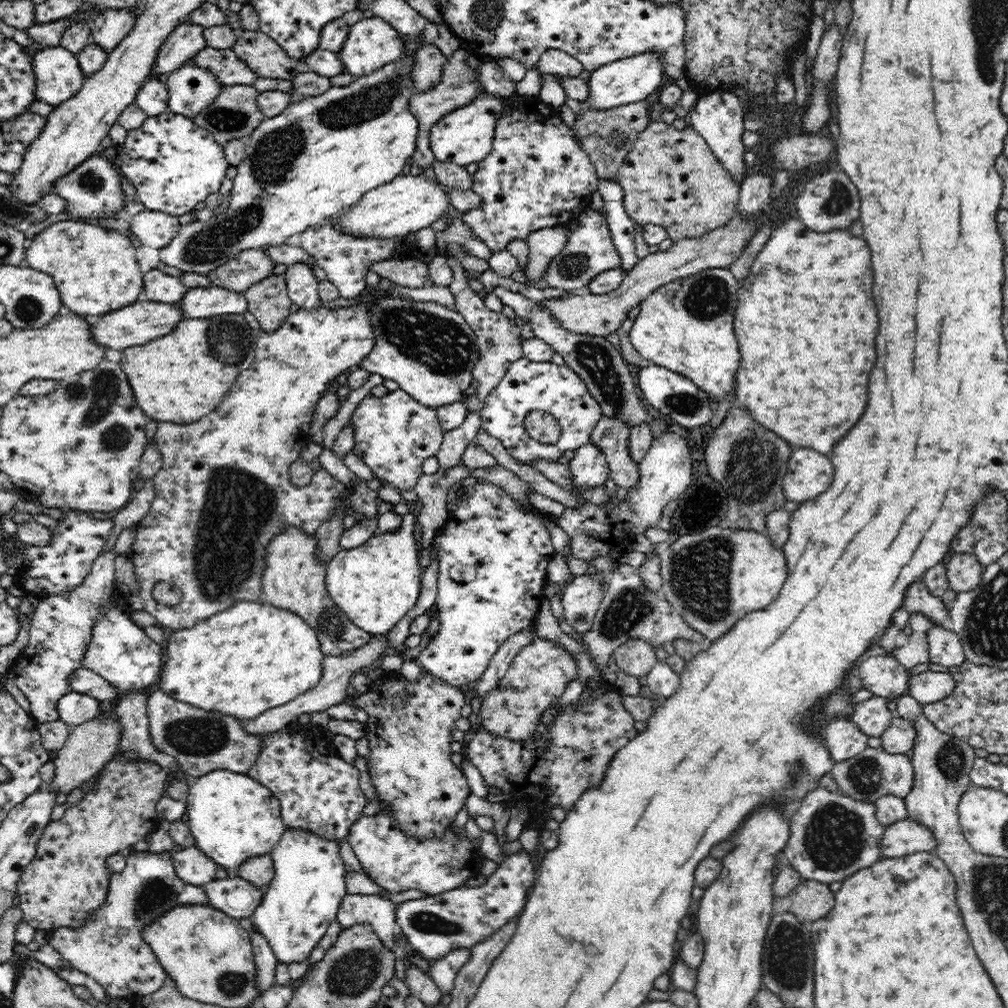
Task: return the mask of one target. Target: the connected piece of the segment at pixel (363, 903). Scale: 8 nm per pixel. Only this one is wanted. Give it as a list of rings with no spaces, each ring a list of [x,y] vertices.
[[[347,894],[342,898],[340,908],[344,925],[370,923],[378,935],[378,939],[388,947],[395,949],[394,930],[396,924],[396,907],[398,903],[392,903],[378,894]]]

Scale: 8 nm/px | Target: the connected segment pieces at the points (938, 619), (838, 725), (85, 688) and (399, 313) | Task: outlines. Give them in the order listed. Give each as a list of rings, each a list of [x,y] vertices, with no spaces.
[[[918,580],[906,588],[904,602],[909,614],[923,614],[927,616],[936,626],[948,620],[949,610],[944,605],[941,597],[936,597],[928,591],[928,587],[923,580]]]
[[[836,716],[826,726],[824,738],[828,753],[836,764],[836,762],[842,762],[862,752],[868,747],[869,737],[858,729],[853,720]]]
[[[84,666],[72,672],[72,676],[68,678],[68,685],[70,685],[70,690],[96,697],[100,702],[116,701],[121,696],[118,689],[110,685],[103,676]]]
[[[382,298],[369,310],[375,343],[370,354],[357,368],[371,374],[380,374],[399,384],[399,388],[414,400],[430,408],[438,408],[456,401],[464,401],[466,389],[471,386],[472,369],[479,358],[477,336],[466,319],[456,310],[438,302],[415,302],[411,299]]]

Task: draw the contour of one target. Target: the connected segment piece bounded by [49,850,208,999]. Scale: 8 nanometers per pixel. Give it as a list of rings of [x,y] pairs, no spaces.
[[[149,850],[132,852],[126,858],[124,870],[111,873],[110,882],[108,882],[108,896],[106,896],[101,908],[94,910],[84,921],[84,926],[80,926],[80,928],[62,927],[55,929],[50,936],[49,944],[61,954],[64,960],[67,960],[70,968],[83,972],[96,983],[102,985],[111,998],[129,997],[136,999],[156,992],[168,978],[154,951],[144,942],[141,930],[148,923],[162,916],[163,912],[179,904],[208,905],[208,895],[202,886],[185,883],[176,874],[171,852],[160,852],[160,854]]]

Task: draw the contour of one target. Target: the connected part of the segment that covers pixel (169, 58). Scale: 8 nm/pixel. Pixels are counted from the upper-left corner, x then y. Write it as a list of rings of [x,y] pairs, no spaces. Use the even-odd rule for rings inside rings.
[[[185,22],[174,28],[168,40],[160,46],[148,78],[152,79],[172,72],[186,61],[190,61],[190,58],[194,58],[200,50],[206,48],[206,39],[202,32],[204,32],[204,27],[200,24]]]

